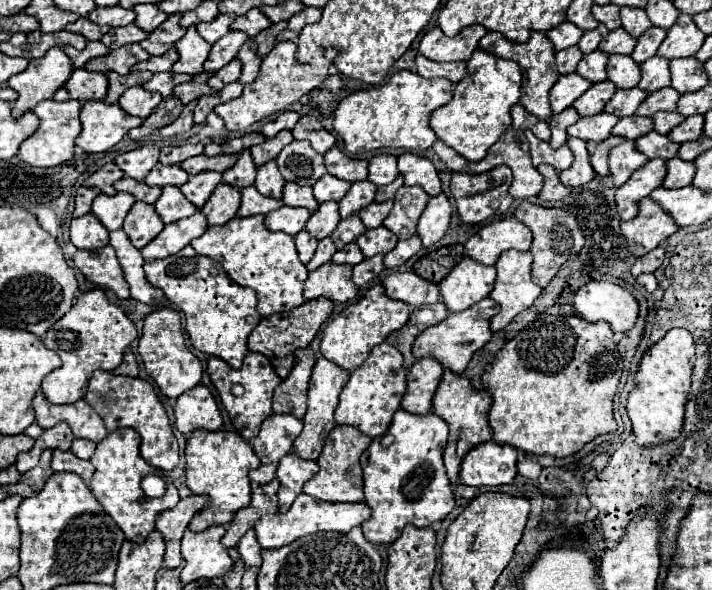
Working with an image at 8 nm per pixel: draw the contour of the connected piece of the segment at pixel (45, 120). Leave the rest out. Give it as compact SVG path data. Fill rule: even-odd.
M44 100L34 108L34 114L40 118L40 128L22 142L18 156L28 162L30 166L38 168L50 168L50 166L60 166L68 162L74 156L74 140L80 134L80 102L68 100L68 102L56 102L56 100Z

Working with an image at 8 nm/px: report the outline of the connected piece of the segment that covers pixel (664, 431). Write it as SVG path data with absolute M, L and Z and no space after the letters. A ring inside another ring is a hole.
M670 330L658 344L654 344L642 358L634 378L634 390L628 396L628 416L638 446L658 446L680 436L684 424L684 406L690 392L690 374L694 368L694 340L682 330Z

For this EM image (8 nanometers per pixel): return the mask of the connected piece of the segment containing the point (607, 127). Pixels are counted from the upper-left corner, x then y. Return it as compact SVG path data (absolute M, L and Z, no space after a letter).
M606 112L588 116L588 118L580 118L576 124L568 128L568 136L576 136L586 142L604 142L610 136L610 130L614 128L616 122L618 118Z

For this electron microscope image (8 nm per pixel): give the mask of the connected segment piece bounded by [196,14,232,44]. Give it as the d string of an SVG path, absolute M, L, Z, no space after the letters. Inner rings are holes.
M220 14L216 20L212 20L212 22L208 22L208 24L202 24L202 22L200 22L196 28L198 28L198 34L200 34L206 42L214 44L214 42L220 40L224 34L228 34L230 24L232 24L232 16Z

